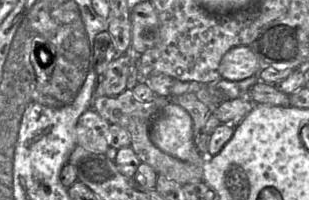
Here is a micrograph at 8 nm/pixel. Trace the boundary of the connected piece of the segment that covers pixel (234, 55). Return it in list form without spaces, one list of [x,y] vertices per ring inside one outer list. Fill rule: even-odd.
[[[236,46],[223,56],[219,72],[222,78],[240,81],[261,72],[261,62],[249,46]]]

